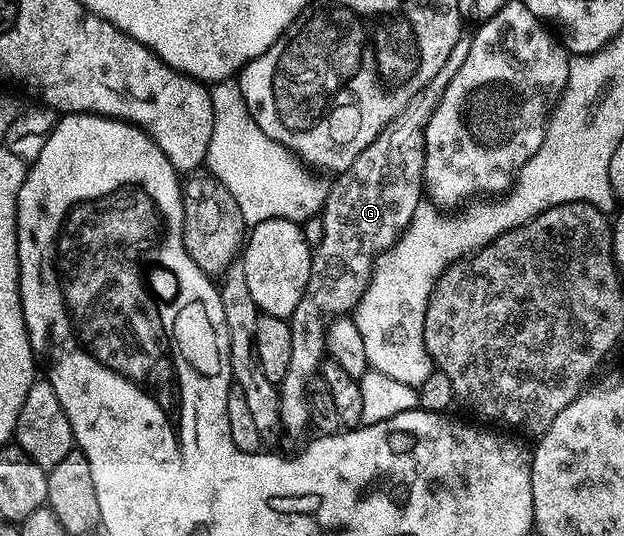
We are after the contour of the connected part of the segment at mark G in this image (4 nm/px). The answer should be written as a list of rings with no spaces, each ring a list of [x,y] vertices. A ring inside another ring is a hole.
[[[461,36],[458,44],[454,44],[450,56],[438,68],[434,80],[382,128],[382,132],[368,147],[361,152],[358,160],[350,164],[350,168],[339,171],[340,178],[331,183],[328,199],[324,201],[322,211],[322,240],[315,243],[310,264],[310,280],[298,308],[294,308],[292,317],[288,322],[290,328],[290,368],[286,368],[286,376],[278,383],[280,392],[280,419],[288,430],[300,430],[310,422],[308,409],[308,383],[317,375],[326,358],[324,339],[329,321],[337,316],[347,315],[355,311],[356,305],[362,300],[372,275],[372,266],[383,250],[388,250],[400,238],[400,233],[408,227],[418,204],[425,197],[424,188],[424,145],[426,144],[426,124],[430,124],[430,116],[438,108],[446,88],[450,88],[450,80],[462,69],[466,55],[470,53],[471,37]]]

